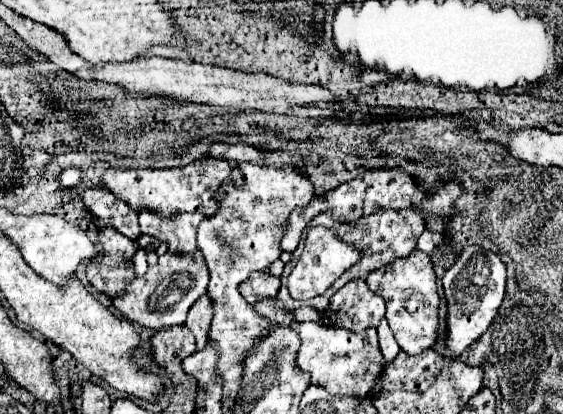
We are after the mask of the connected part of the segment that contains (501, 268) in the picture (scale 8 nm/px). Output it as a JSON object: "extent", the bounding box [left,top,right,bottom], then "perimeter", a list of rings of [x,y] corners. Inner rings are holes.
{"extent":[442,246,506,356],"perimeter":[[[468,246],[458,256],[454,266],[444,274],[442,286],[444,286],[446,304],[448,304],[446,348],[454,356],[460,356],[474,340],[478,340],[488,330],[490,322],[494,320],[500,308],[500,302],[504,298],[506,266],[494,252],[484,250],[480,246]]]}

